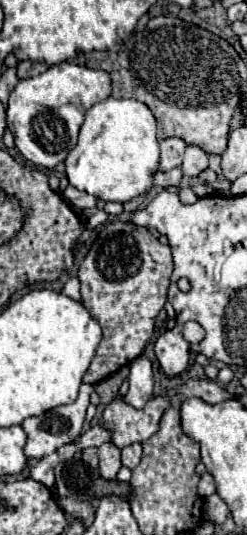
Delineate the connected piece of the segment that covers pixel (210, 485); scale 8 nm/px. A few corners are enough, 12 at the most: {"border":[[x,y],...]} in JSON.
{"border":[[210,473],[200,477],[198,493],[208,497],[216,491]]}

